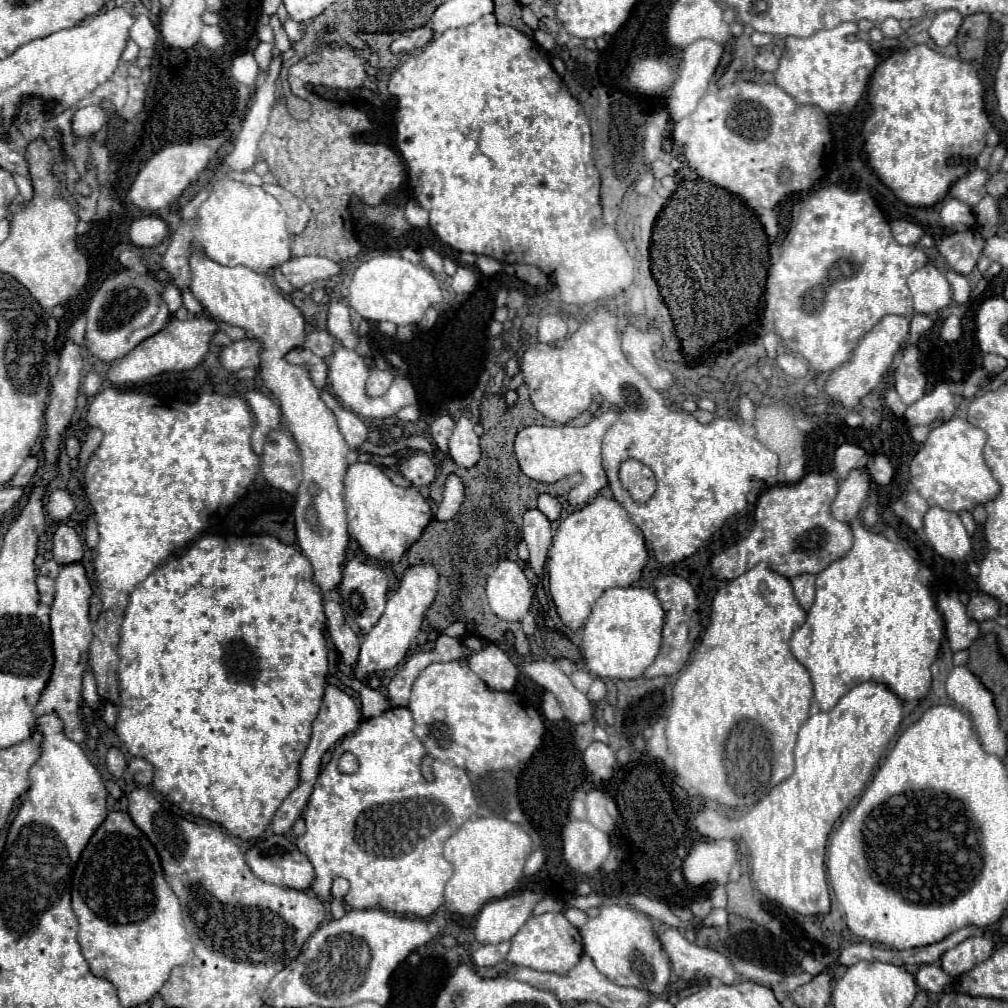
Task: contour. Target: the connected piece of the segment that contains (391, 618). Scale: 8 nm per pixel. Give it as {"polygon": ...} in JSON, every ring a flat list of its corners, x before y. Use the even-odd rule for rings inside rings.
{"polygon":[[431,562,413,564,403,572,399,588,389,596,387,608,385,608,381,620,373,626,373,630,365,636,365,640,361,644,361,654,359,654,359,660,355,666,355,674,353,674,355,678,363,680,365,676,374,672,391,670,406,657,435,594,437,594,437,570]]}

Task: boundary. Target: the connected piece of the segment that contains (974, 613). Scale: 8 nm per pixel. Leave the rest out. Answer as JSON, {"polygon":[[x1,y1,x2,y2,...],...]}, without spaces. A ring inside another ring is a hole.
{"polygon":[[977,594,969,600,967,614,977,622,993,620,999,616,999,602,995,598,991,598,989,594]]}

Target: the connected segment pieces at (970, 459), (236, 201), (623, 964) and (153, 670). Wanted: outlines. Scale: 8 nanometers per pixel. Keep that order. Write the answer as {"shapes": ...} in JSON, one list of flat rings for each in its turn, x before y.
{"shapes":[[[953,416,951,420,935,426,927,442,909,464,911,486,925,498,929,506,939,506,957,514,963,510,973,512,975,506,993,502,999,494,999,484,995,482,983,458,985,442,987,434,959,416]],[[221,178,213,184,209,198,201,204,195,220,183,220,181,232,169,236,161,268,179,288,189,288,189,248,203,250,207,258,223,266,247,266,259,274,281,266,291,258,291,234,287,238,287,212,259,186]],[[603,904,595,918,579,930,585,954,595,962,597,970,617,986,635,986,651,994,661,994,669,982,671,964,653,930,651,920,631,908]],[[200,536,185,554,169,560,149,574,129,598,121,622,119,638,119,713,115,732,129,756,145,758,155,768,153,789,165,800,179,806,183,812,205,818,223,826,231,836,241,840,255,840,263,836,275,810,283,804,289,792,299,786,299,762,307,750,312,724,319,712,327,684,327,644,329,628,323,612,323,592,313,582,311,562,295,548,279,542,273,536]]]}

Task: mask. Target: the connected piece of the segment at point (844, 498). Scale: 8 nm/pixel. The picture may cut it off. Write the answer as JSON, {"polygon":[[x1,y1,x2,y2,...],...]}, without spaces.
{"polygon":[[865,468,853,470,849,478,843,480,839,486,839,494,831,506,833,518,839,522,851,522,863,506,867,490,869,490,869,472]]}

